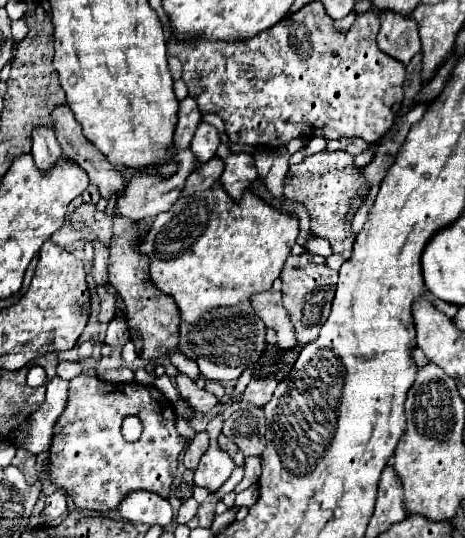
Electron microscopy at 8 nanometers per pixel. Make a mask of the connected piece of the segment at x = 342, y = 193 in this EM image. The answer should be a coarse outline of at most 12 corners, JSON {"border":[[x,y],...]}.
{"border":[[322,150],[290,166],[284,196],[348,258],[350,200],[370,182],[352,154]]}

